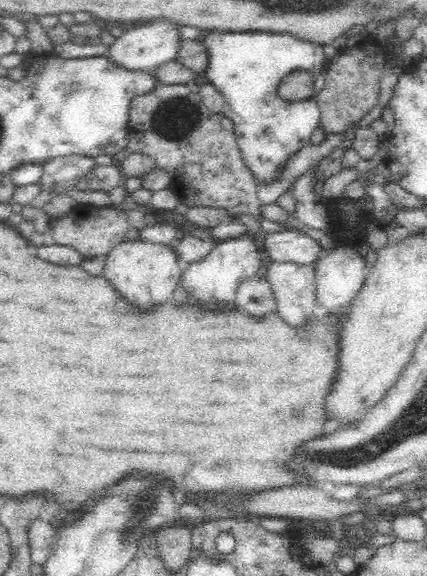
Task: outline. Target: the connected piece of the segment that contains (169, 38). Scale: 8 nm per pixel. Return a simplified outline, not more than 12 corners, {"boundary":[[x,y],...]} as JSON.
{"boundary":[[157,17],[132,25],[109,49],[128,69],[176,60],[181,25]]}

